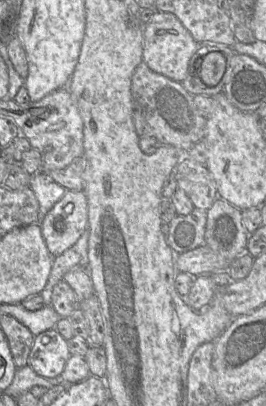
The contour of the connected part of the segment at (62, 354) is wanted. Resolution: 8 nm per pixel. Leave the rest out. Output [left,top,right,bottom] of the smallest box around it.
[28,328,70,378]

